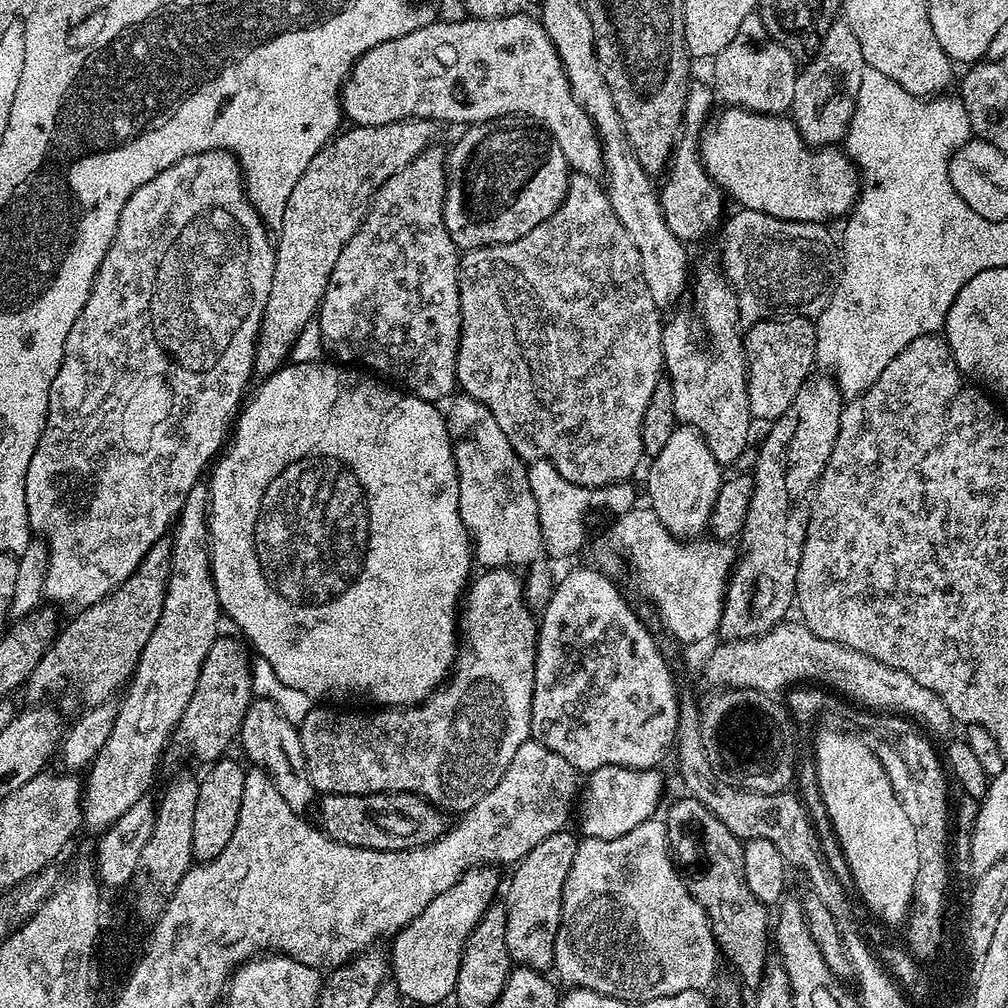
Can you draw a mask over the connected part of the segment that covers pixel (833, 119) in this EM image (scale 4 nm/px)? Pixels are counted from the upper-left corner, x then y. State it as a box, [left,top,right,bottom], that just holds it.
[790,23,866,148]

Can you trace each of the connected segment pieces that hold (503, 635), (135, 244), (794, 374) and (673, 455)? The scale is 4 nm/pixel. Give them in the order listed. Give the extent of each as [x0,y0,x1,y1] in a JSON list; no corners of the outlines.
[[298,567,538,814],[26,150,276,606],[743,316,816,422],[648,428,722,538]]

